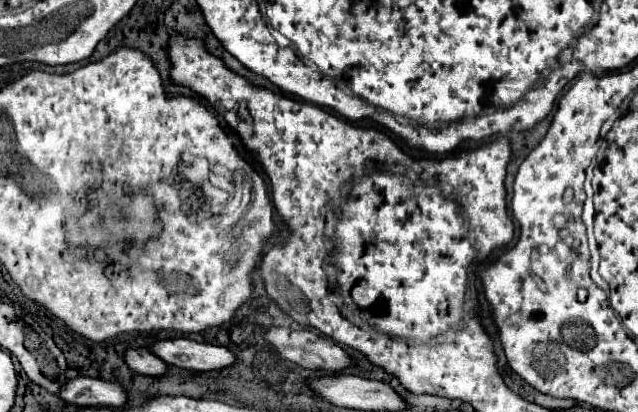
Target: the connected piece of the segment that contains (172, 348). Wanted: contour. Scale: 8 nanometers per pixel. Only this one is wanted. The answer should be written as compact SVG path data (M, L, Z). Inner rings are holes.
M188 338L156 342L150 350L170 366L188 368L188 370L196 370L196 372L222 370L222 368L228 368L234 364L232 350L228 350L224 346L198 344Z

